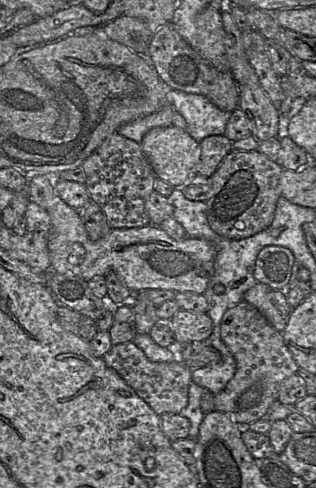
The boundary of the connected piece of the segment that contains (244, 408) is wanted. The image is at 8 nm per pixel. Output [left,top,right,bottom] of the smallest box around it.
[214,300,300,426]

